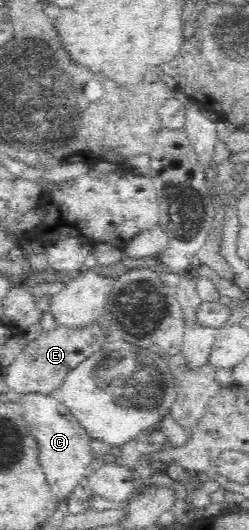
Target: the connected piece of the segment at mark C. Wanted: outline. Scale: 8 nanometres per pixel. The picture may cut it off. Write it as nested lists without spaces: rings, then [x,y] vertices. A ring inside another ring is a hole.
[[[28,393],[21,396],[21,405],[26,421],[32,423],[32,435],[38,440],[39,455],[49,487],[53,493],[66,500],[68,496],[80,490],[80,482],[88,475],[88,466],[94,458],[90,448],[92,438],[80,425],[75,414],[56,395],[42,393]]]

